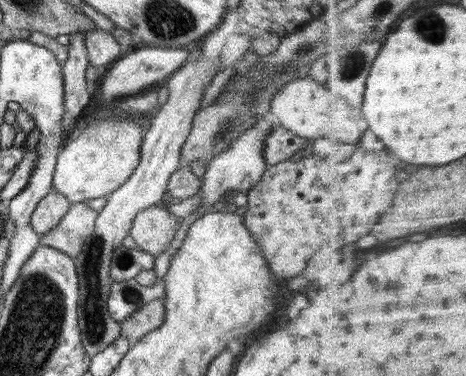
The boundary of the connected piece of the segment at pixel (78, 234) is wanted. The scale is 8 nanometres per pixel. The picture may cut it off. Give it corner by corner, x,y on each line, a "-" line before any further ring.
86,202
70,203
69,210
53,230
40,235
40,244
53,247
75,258
84,242
93,234
98,212

